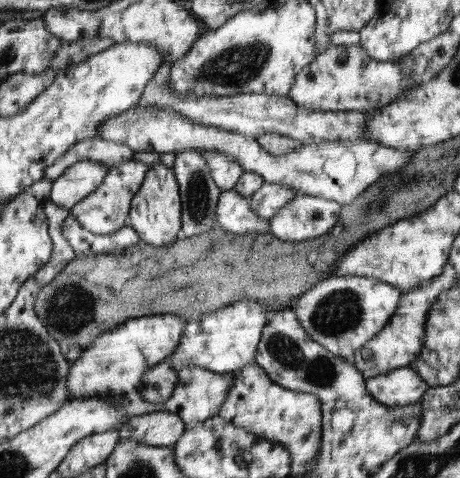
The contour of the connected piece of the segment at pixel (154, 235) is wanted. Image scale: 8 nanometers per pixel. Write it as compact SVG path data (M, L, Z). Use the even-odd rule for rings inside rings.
M150 161L149 164L150 172L147 173L139 192L132 198L128 224L137 232L138 239L144 243L166 246L173 244L178 232L181 232L180 226L183 225L180 220L182 214L180 186L172 168L159 161L158 163Z

